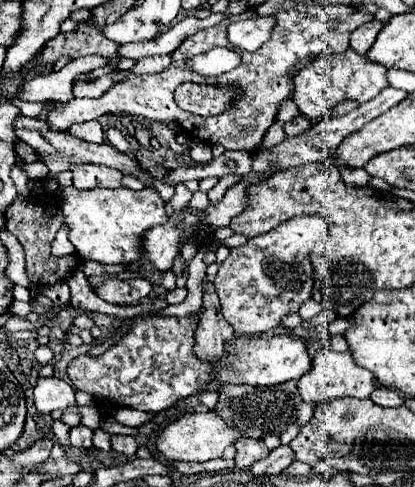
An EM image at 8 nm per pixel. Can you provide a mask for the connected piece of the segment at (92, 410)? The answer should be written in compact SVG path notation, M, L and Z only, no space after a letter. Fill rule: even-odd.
M79 406L79 413L81 414L81 424L89 427L93 431L99 428L102 417L97 407Z

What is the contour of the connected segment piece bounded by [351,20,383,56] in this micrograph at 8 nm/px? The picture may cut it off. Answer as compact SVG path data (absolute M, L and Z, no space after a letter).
M373 20L373 22L367 22L367 24L359 26L351 34L351 48L357 50L357 54L365 56L369 52L369 48L373 46L373 42L375 42L381 26L383 26L383 22L379 22L379 20Z

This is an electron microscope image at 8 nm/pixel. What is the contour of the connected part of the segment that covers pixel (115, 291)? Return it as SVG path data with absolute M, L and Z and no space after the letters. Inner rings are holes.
M111 278L107 280L103 286L99 286L95 292L99 294L99 298L103 298L105 302L111 304L135 304L139 302L139 298L147 296L151 292L151 282L145 278L137 278L137 280L117 280Z

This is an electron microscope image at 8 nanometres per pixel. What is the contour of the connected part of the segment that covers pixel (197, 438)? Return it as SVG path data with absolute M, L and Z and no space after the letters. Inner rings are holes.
M195 412L195 414L185 414L181 418L177 418L175 422L167 424L165 430L157 436L157 452L165 458L165 460L193 460L193 462L205 462L205 460L213 460L219 458L223 454L223 450L233 444L239 438L237 430L231 430L231 426L227 426L221 418L217 418L217 414L213 412Z

